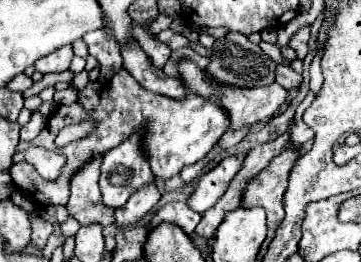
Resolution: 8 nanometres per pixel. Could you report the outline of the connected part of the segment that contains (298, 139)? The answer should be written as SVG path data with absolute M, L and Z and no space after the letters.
M311 91L307 94L302 103L297 107L295 113L295 123L291 127L291 133L289 133L289 145L297 147L297 145L305 145L307 141L313 139L313 131L303 123L302 116L304 111L311 105L315 97Z

